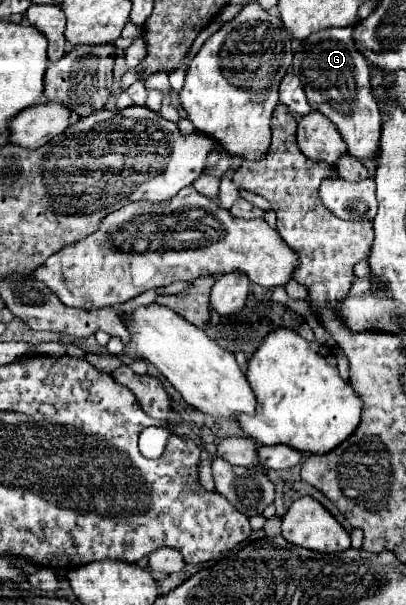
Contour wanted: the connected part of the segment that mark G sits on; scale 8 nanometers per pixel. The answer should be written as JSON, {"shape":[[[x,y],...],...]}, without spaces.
{"shape":[[[327,28],[303,42],[295,42],[293,74],[301,80],[309,106],[337,126],[349,152],[355,158],[373,160],[379,150],[381,118],[369,82],[369,60],[357,50],[353,28]]]}

